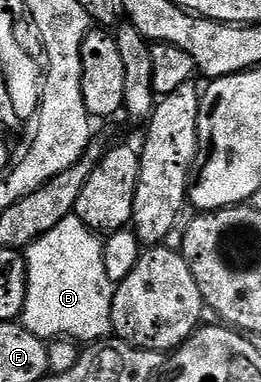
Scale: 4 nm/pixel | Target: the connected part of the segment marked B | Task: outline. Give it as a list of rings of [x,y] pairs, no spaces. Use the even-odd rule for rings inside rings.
[[[75,213],[58,221],[50,233],[26,248],[28,284],[22,326],[45,341],[75,341],[80,345],[109,338],[112,330],[114,284],[106,273],[104,239]]]

